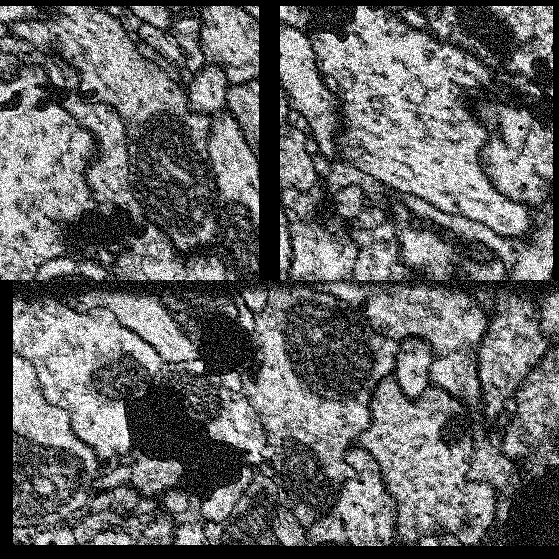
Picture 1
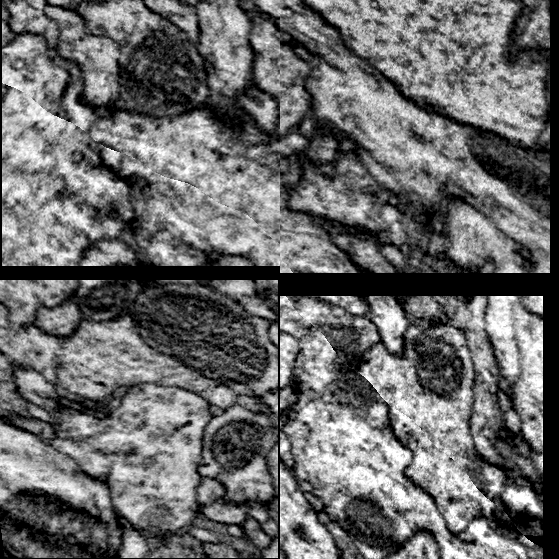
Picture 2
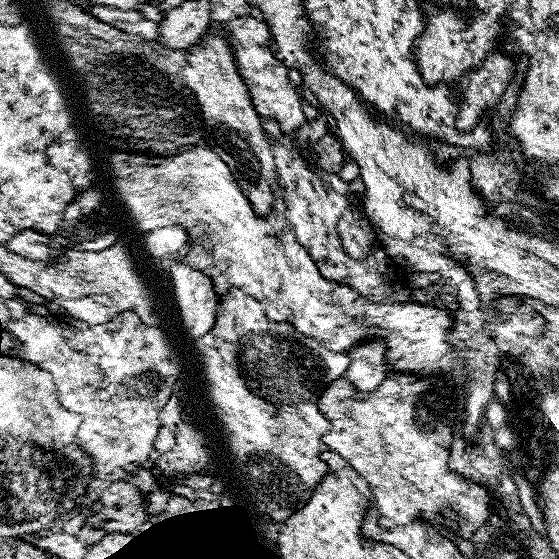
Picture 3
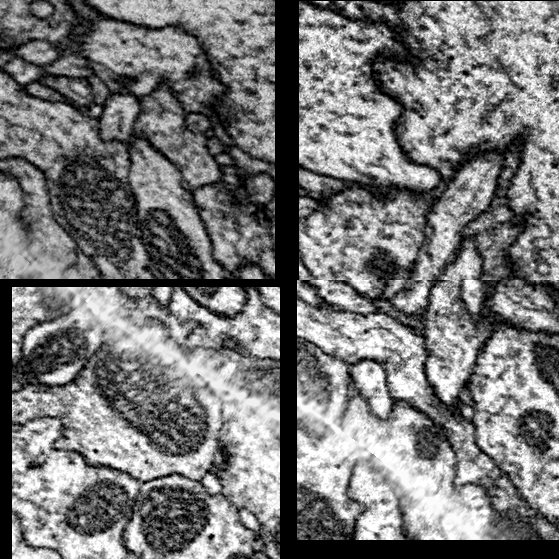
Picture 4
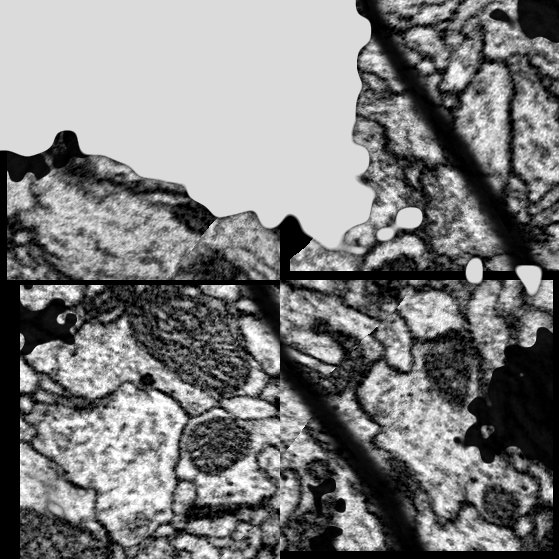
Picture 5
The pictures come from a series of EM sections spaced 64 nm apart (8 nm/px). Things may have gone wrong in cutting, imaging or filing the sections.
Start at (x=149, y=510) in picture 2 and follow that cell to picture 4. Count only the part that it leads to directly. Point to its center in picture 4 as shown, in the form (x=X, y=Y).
(x=81, y=511)

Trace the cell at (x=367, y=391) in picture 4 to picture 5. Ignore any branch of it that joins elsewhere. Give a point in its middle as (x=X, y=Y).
(x=398, y=349)

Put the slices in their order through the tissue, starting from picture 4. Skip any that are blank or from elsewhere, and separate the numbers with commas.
4, 1, 3, 5, 2

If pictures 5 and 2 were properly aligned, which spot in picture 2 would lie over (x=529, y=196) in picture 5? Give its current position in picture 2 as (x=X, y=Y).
(x=279, y=114)

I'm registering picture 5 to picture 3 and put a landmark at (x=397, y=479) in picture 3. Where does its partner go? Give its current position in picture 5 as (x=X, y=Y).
(x=445, y=475)

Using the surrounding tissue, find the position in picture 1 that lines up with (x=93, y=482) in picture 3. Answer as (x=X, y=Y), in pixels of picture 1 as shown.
(x=90, y=480)

